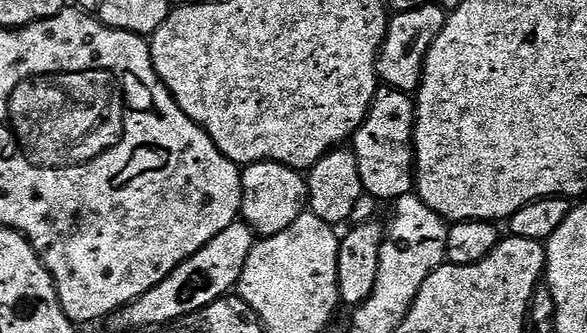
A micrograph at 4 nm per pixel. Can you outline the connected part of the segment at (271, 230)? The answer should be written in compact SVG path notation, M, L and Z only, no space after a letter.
M249 163L240 176L242 197L239 218L253 233L263 237L280 233L305 210L308 184L305 176L281 163Z

